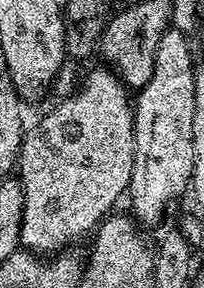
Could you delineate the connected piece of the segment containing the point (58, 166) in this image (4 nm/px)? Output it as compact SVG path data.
M103 70L90 72L84 84L69 99L62 100L53 111L46 112L36 127L29 126L20 145L18 178L24 194L20 246L41 257L55 256L75 239L91 236L115 208L112 206L123 195L125 198L132 180L136 156L132 120L134 99L115 71Z

